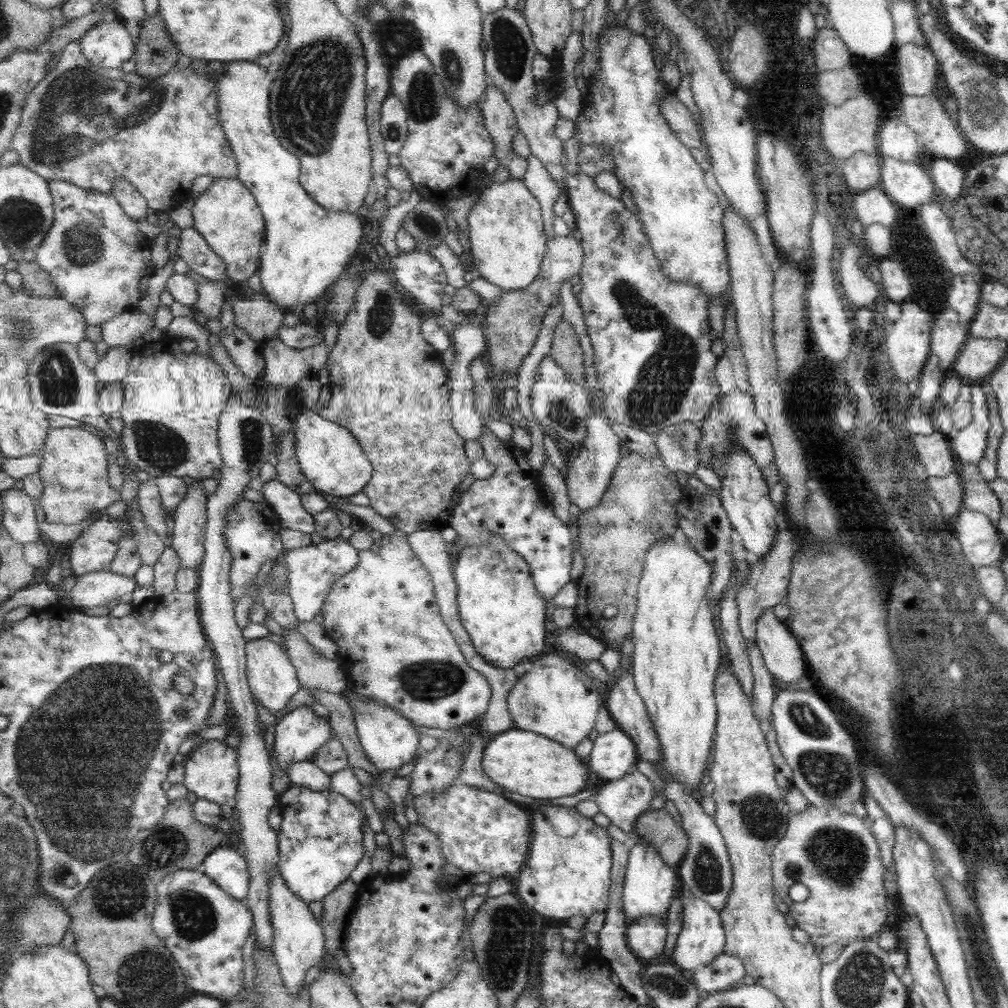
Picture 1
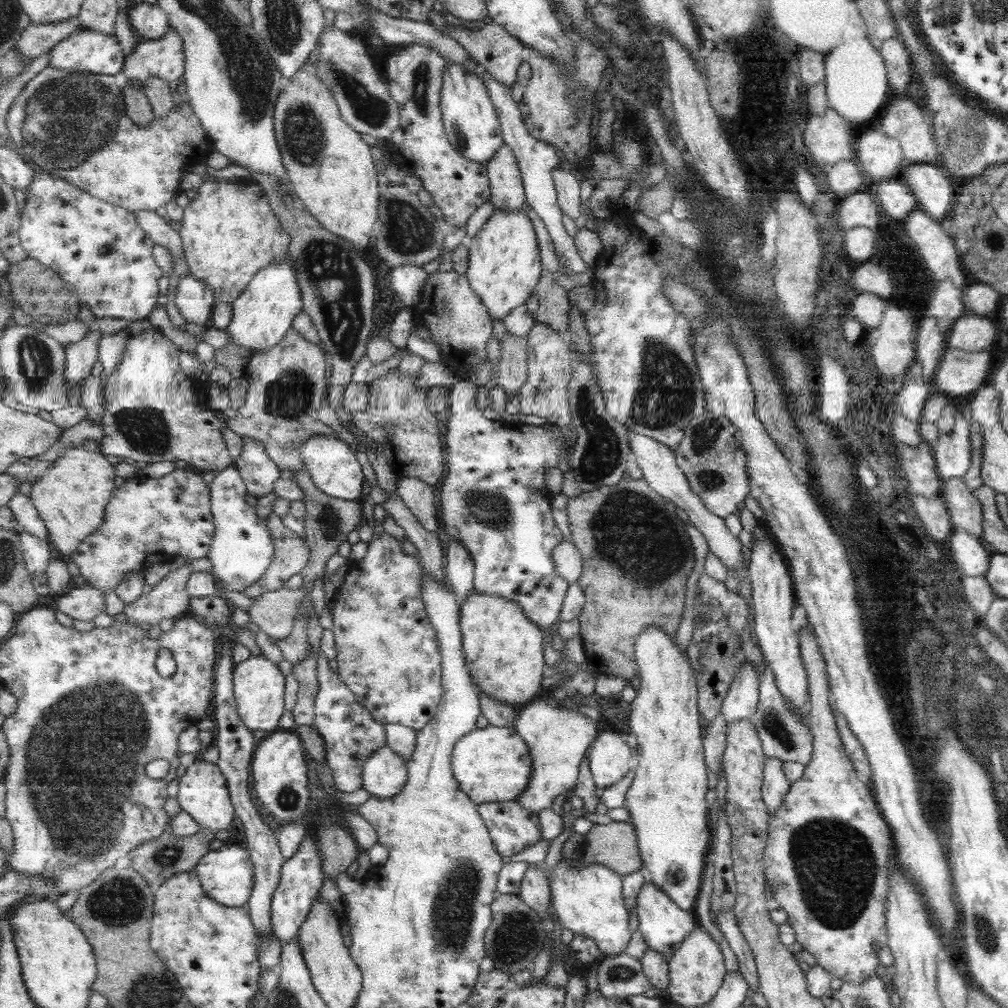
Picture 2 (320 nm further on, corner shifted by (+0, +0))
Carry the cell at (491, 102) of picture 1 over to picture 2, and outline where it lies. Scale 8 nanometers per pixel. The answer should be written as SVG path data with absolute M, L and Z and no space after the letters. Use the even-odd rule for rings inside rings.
M503 144L487 165L492 186L490 202L494 210L517 212L524 209L527 206L526 190L520 164L511 147Z

